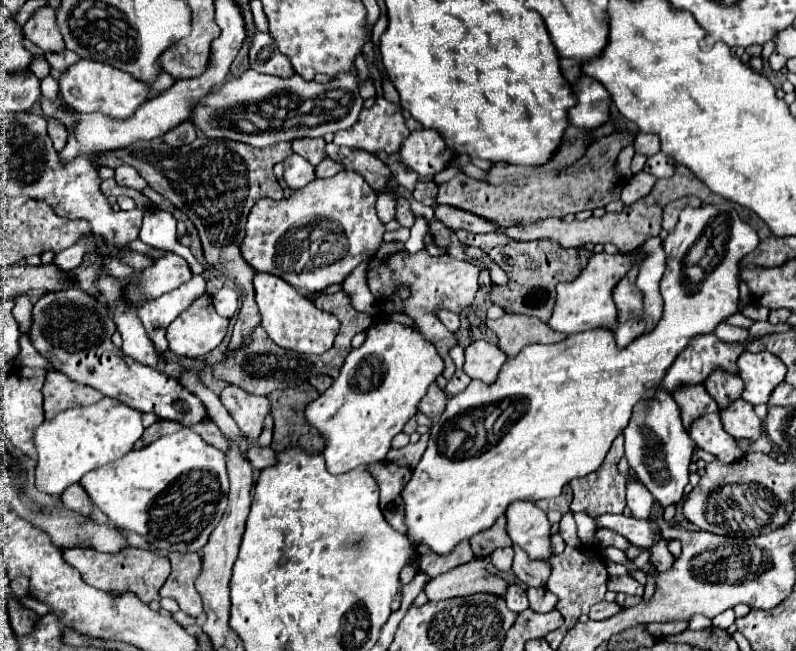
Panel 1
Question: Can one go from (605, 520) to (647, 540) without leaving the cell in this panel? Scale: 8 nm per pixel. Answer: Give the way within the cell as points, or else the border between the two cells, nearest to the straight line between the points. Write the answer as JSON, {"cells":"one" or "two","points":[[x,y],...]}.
{"cells":"one","points":[[630,522]]}

